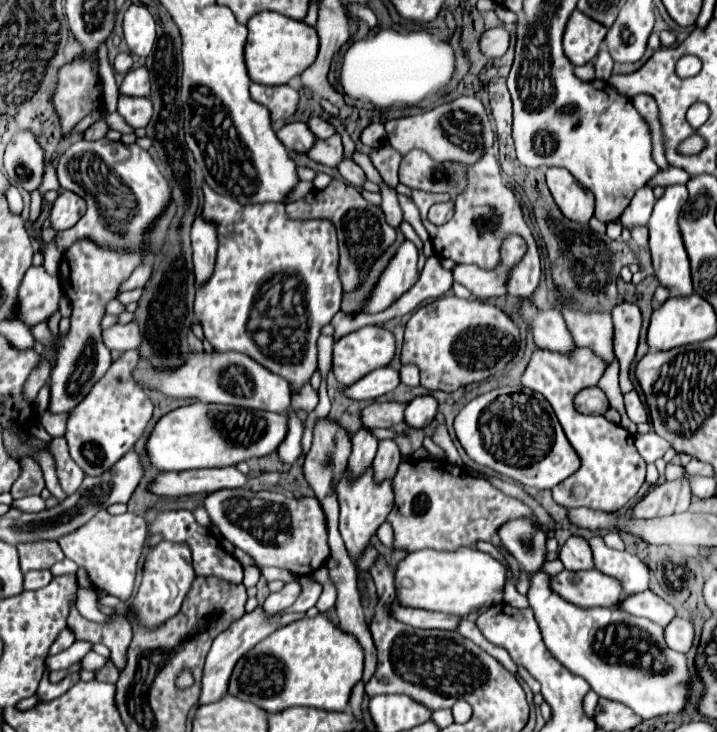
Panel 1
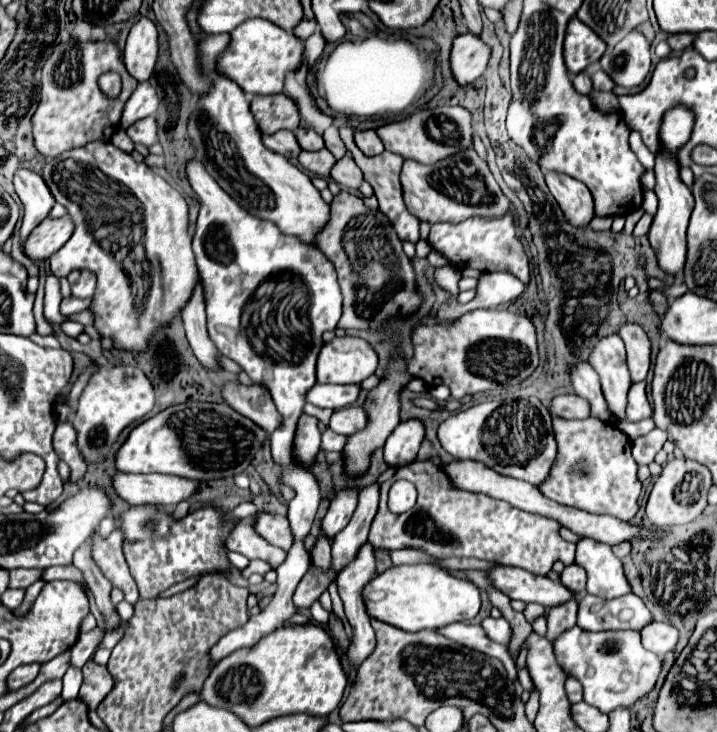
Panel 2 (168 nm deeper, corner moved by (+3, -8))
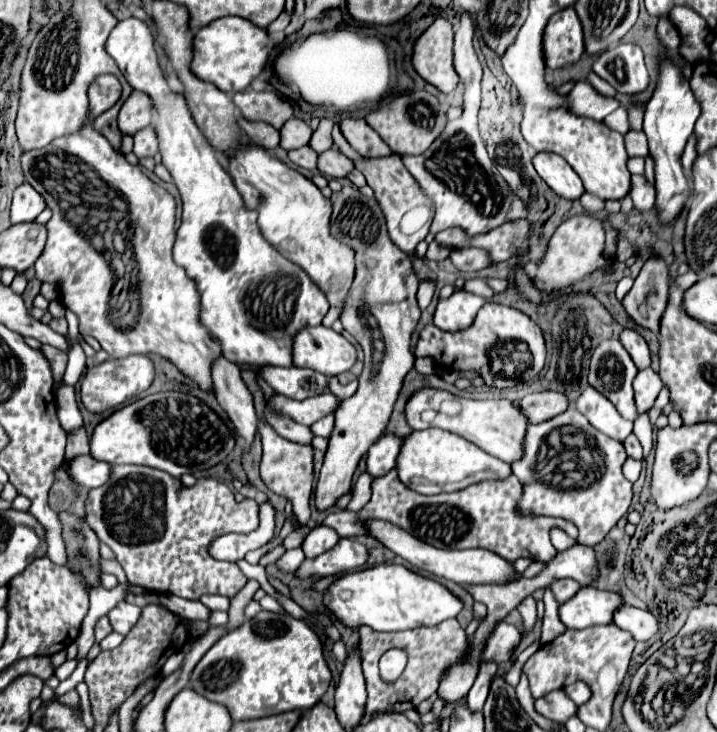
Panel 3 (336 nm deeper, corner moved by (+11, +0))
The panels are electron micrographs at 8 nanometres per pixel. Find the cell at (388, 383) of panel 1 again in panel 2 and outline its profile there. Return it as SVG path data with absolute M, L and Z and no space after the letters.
M315 384L305 394L305 402L315 404L319 408L337 410L337 408L349 406L357 398L357 394L359 394L359 386L355 386L355 384L347 384L347 386L339 386L339 384Z

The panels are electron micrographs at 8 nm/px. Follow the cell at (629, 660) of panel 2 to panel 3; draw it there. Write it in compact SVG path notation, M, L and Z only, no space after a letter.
M575 682L575 684L565 686L565 692L567 692L567 696L569 696L577 706L585 704L585 700L589 700L589 696L591 696L589 686L583 684L583 682Z

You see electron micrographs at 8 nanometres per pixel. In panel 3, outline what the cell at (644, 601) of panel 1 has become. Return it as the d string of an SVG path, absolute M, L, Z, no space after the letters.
M581 588L571 600L559 606L559 618L567 628L587 628L595 624L611 624L613 612L621 608L623 596L619 592Z

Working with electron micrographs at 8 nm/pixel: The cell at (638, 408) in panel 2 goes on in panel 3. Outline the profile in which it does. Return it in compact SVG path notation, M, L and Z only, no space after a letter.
M651 368L639 370L639 374L637 374L635 380L633 380L635 406L637 406L637 412L639 412L639 414L647 412L647 410L653 406L653 402L655 402L655 398L659 396L661 388L663 388L663 384L661 384L657 372L653 372Z

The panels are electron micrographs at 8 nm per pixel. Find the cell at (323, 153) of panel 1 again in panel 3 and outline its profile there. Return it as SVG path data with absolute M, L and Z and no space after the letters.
M301 146L301 148L295 148L295 150L289 150L289 160L295 162L297 166L301 166L301 168L307 168L307 170L317 168L317 156L319 154L311 146Z

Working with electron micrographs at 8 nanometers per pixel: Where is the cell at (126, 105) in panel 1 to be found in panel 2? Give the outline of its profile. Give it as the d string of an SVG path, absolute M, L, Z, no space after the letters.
M149 116L145 120L139 120L137 124L133 124L133 128L127 128L127 134L135 144L143 144L145 148L159 142L159 138L157 138L157 122L155 122L153 116Z

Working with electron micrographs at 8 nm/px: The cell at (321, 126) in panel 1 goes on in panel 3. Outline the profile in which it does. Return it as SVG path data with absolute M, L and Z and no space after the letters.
M291 118L281 128L281 148L285 148L285 150L301 148L301 146L309 144L311 134L313 134L313 130L309 124L305 124L299 118Z

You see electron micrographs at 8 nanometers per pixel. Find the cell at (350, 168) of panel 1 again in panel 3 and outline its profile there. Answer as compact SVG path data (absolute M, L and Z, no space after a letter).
M331 148L323 154L319 154L319 164L317 164L319 172L327 178L345 178L355 166L353 162L341 154L337 148Z

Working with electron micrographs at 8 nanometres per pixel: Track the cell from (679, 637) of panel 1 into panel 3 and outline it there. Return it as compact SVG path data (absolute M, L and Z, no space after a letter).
M627 604L615 612L615 624L631 632L637 642L647 642L659 632L659 622L649 610L641 610Z

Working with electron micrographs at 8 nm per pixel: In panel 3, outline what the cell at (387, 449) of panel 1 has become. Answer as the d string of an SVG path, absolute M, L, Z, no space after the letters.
M339 538L339 542L331 550L315 558L307 558L295 572L295 578L325 578L343 570L357 570L367 562L367 556L369 552L361 542L353 538Z

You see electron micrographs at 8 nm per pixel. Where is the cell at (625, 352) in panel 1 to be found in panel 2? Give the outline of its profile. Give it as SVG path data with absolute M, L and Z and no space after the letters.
M625 324L619 332L627 348L627 362L633 376L633 382L645 380L651 368L651 342L641 326Z

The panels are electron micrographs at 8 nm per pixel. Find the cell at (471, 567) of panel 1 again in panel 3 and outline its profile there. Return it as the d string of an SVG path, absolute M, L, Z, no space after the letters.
M379 564L367 570L355 570L345 574L325 592L325 606L351 628L361 624L371 626L377 632L397 632L419 626L435 626L447 618L455 618L463 602L449 588L421 576L401 564Z

